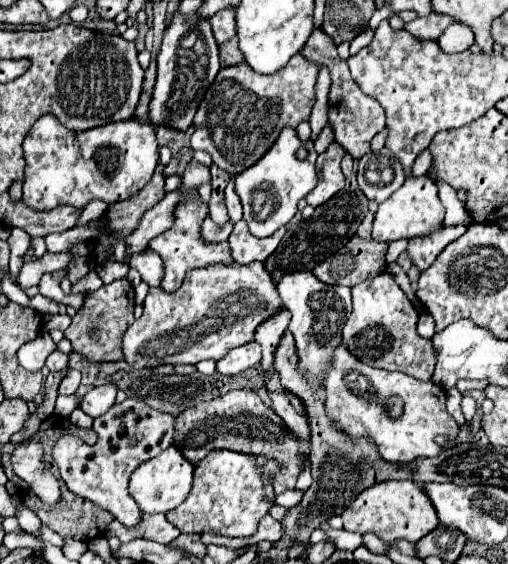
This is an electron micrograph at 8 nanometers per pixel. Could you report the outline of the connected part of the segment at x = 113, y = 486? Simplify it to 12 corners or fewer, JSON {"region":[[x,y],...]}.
{"region":[[126,398],[94,418],[98,442],[60,436],[72,494],[132,528],[130,474],[172,444],[174,416]]}

